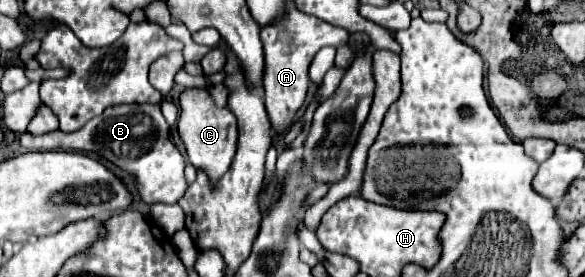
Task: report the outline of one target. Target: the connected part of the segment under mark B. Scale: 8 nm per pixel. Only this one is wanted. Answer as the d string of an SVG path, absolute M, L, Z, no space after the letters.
M159 104L115 106L111 110L105 110L101 116L95 116L91 122L87 122L87 126L67 134L61 130L43 136L33 136L27 132L21 136L21 146L29 152L75 150L75 152L89 152L101 156L135 176L137 192L147 204L153 202L177 204L187 190L187 180L183 176L185 158L169 142L169 124L161 114Z

